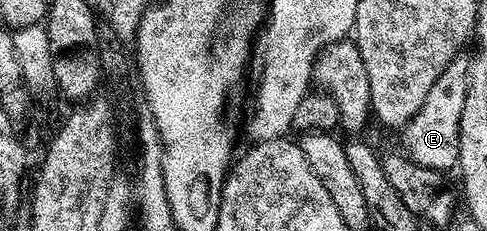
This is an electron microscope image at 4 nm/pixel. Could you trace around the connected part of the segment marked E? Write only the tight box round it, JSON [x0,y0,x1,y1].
[401,53,471,172]

